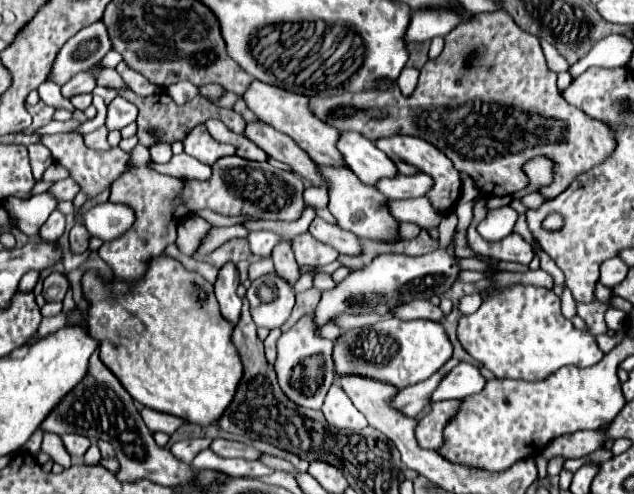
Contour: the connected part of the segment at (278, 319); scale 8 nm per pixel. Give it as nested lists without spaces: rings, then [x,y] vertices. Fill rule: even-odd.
[[[278,274],[256,278],[248,288],[246,298],[250,300],[250,312],[252,312],[254,324],[264,326],[268,330],[280,328],[288,320],[294,308],[294,292],[290,284],[286,284]],[[262,286],[268,286],[274,292],[274,300],[266,302],[260,298]]]

